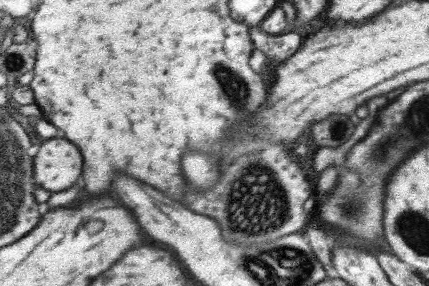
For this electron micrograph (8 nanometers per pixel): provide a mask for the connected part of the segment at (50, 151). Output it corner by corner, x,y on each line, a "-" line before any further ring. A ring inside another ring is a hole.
50,139
36,157
36,183
56,193
70,189
84,173
84,157
68,139

